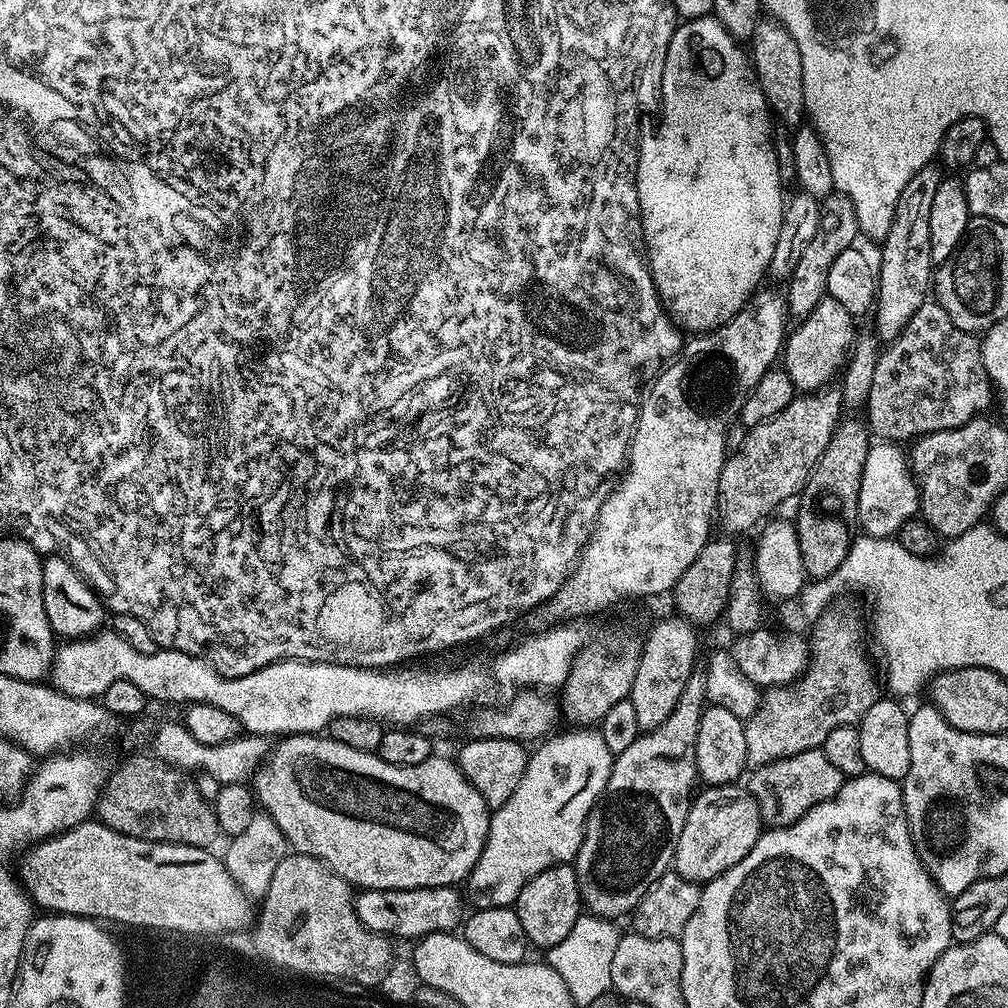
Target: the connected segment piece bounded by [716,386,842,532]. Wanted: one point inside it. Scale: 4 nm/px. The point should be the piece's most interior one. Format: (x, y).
(772, 464)

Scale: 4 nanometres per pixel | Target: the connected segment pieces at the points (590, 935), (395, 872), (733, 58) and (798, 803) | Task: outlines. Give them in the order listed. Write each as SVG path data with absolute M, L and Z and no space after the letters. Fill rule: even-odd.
M581 914L574 922L570 934L558 942L558 946L547 949L546 962L566 982L572 1001L577 1006L587 1006L594 998L605 995L612 988L610 966L614 959L614 949L622 935L611 919L591 914Z
M288 734L281 744L275 745L266 763L254 778L254 795L259 807L275 820L284 837L295 851L310 856L317 856L322 863L328 865L343 880L360 890L377 888L378 890L414 890L415 888L451 888L467 881L474 870L478 858L484 849L488 837L488 821L490 809L482 794L478 792L464 776L464 772L455 759L447 760L440 754L426 758L426 762L418 762L418 766L390 766L375 751L363 752L354 746L346 746L342 742L329 738L324 734Z
M715 15L703 16L697 20L685 20L683 22L677 23L676 33L670 38L670 46L666 50L666 66L664 67L664 73L662 74L662 82L660 83L660 104L662 107L659 109L660 112L660 125L656 128L656 133L653 136L645 135L641 139L638 145L638 155L636 158L636 189L638 190L638 202L640 203L640 225L644 231L642 237L643 247L646 249L646 259L648 261L648 271L650 273L650 279L654 282L656 287L656 295L658 297L659 303L663 304L665 313L669 317L676 319L673 320L681 329L687 330L689 328L689 333L699 334L702 332L710 332L712 329L718 327L720 324L724 324L730 318L734 318L734 314L738 314L743 310L744 305L751 301L754 293L761 287L760 284L765 282L768 275L768 267L770 266L770 260L773 257L774 246L777 245L778 230L781 229L783 212L786 203L786 195L784 196L784 188L780 185L780 160L776 157L776 148L772 145L772 128L768 125L768 120L770 121L770 109L766 98L762 94L760 89L760 84L756 80L756 73L750 63L749 57L740 48L741 45L738 43L735 36L729 34L723 26L720 25L720 21L716 19Z
M823 747L811 748L802 754L778 758L769 764L761 764L751 769L746 787L756 799L760 819L769 829L785 828L798 818L802 818L818 802L826 802L838 794L845 777L826 758Z

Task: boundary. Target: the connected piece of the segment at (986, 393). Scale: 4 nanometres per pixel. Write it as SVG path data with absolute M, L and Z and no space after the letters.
M923 304L914 314L914 318L906 322L899 338L891 341L885 348L888 349L875 357L877 366L866 407L866 424L873 437L884 442L912 442L932 432L954 430L968 424L983 413L980 411L991 400L993 403L994 393L984 365L981 341L975 335L954 326L954 322L950 322L950 314L946 314L940 304Z

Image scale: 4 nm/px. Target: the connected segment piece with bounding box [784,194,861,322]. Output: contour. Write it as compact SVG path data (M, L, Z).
M839 194L828 196L820 204L820 217L814 238L807 243L790 280L786 284L785 303L787 315L796 322L801 322L813 312L818 302L824 300L828 293L829 274L834 259L842 250L857 243L856 236L861 235L860 227L854 214L854 206L848 198Z

